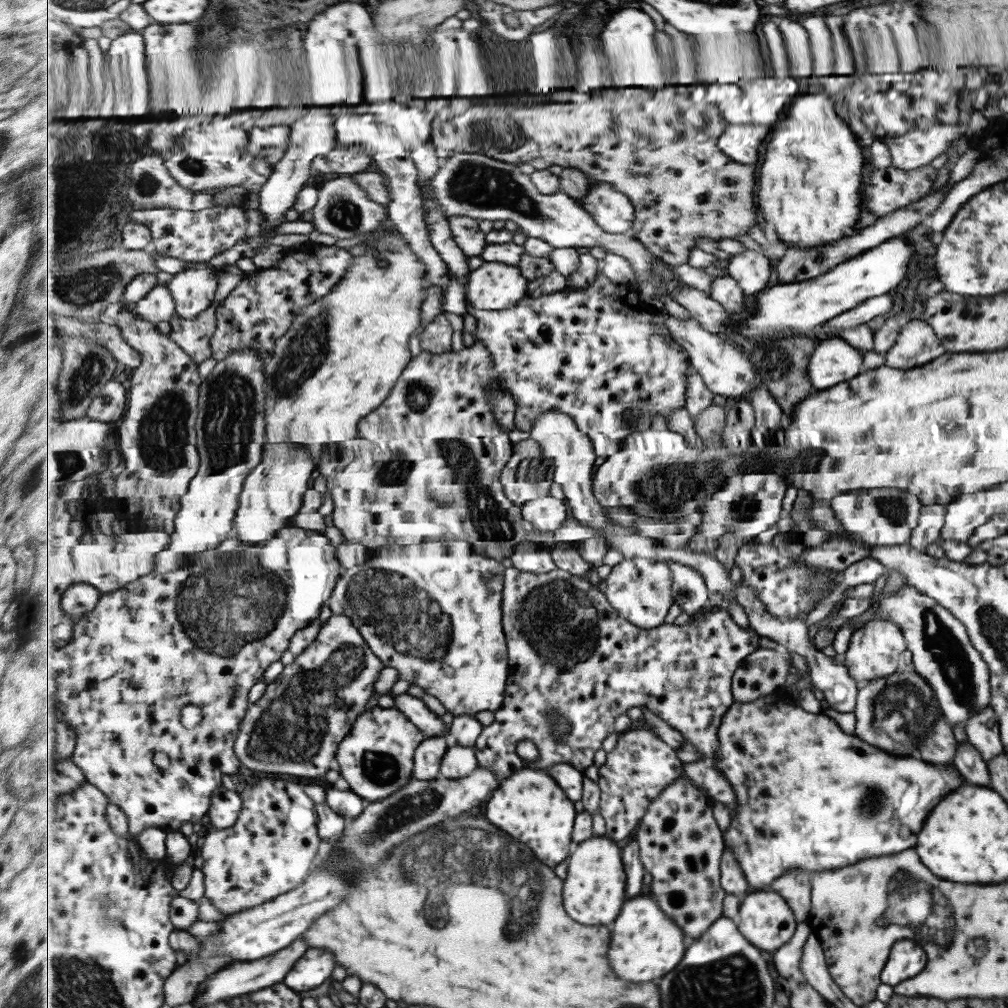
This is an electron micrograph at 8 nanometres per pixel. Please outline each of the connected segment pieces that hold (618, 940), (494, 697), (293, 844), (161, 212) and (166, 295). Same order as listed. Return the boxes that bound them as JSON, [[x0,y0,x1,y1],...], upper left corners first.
[[609,893,690,982],[329,540,509,717],[198,779,323,915],[129,204,249,263],[132,285,176,324]]

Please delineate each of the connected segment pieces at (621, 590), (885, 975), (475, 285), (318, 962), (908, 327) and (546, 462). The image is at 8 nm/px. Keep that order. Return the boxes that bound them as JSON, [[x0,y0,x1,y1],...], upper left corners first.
[[597,556,675,628],[880,940,925,986],[468,262,529,310],[283,948,333,992],[884,314,943,369],[501,437,556,506]]

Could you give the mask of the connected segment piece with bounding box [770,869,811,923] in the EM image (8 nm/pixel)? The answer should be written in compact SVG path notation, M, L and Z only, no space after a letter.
M805 869L789 871L770 884L773 891L781 893L794 910L798 922L807 921L811 915L811 874Z

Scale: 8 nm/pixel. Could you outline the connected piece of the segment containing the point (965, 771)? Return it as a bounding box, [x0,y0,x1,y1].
[953,742,990,788]

